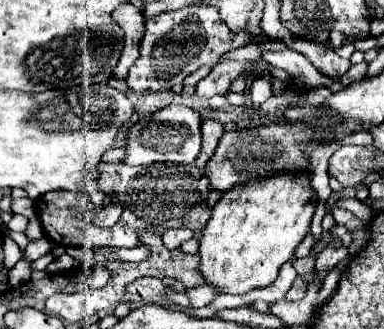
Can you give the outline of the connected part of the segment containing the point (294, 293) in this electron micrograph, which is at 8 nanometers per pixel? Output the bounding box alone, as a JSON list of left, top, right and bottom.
[286,276,306,300]

